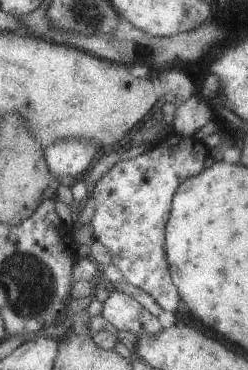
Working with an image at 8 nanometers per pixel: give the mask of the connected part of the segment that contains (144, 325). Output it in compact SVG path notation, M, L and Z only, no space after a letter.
M110 287L110 296L103 307L102 316L118 330L127 330L136 336L155 335L164 330L157 316L119 289Z

